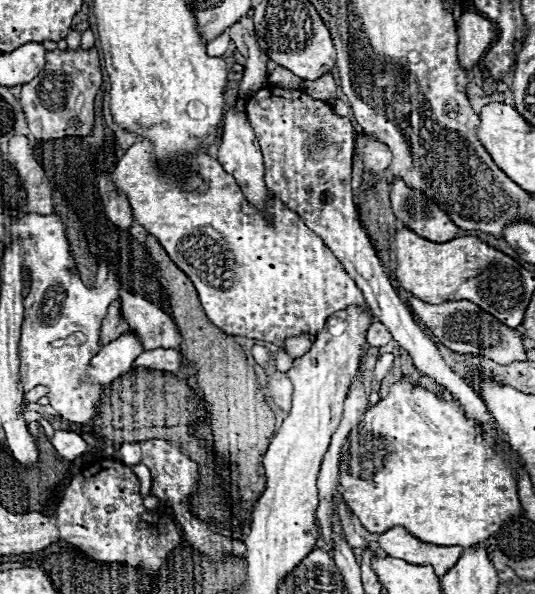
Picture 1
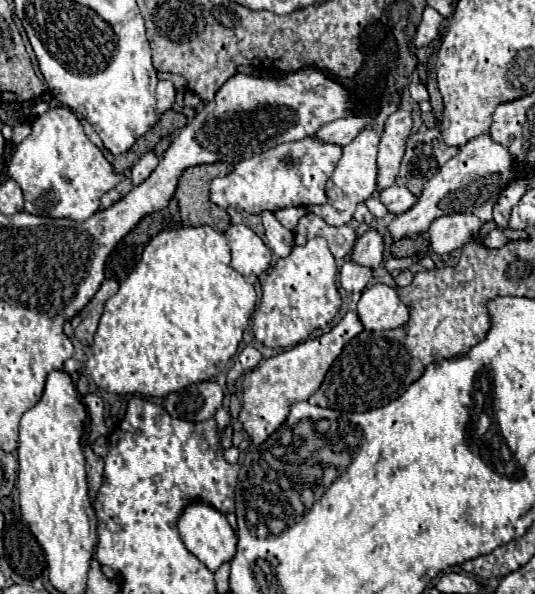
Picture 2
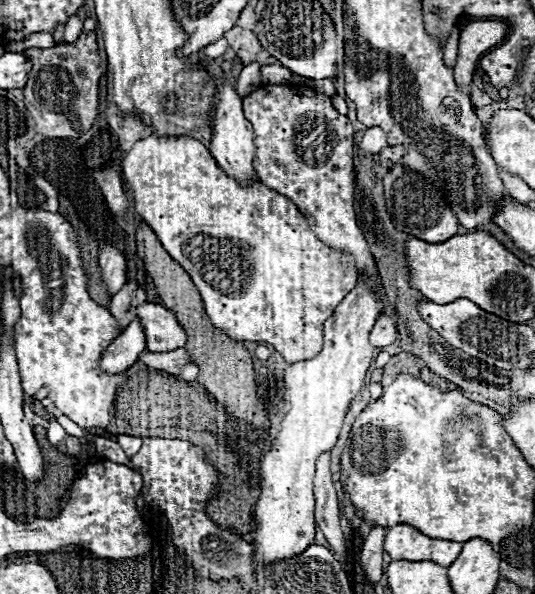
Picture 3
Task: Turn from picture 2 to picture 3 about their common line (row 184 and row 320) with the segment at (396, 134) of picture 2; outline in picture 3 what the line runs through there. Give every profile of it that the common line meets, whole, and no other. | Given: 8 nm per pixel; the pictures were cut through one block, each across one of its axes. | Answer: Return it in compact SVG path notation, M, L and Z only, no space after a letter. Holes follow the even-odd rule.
M380 316L380 318L376 320L372 332L370 332L370 342L372 342L372 346L374 346L374 348L384 348L384 346L392 344L396 338L398 338L398 334L396 334L396 328L394 328L392 318Z

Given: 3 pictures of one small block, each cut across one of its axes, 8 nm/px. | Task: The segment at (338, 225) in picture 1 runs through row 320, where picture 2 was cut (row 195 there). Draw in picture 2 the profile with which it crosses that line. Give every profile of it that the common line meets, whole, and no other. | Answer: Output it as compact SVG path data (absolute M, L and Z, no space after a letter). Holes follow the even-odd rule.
M396 184L392 188L386 188L384 192L380 192L378 198L392 214L402 214L402 212L410 210L418 200L406 186L396 186Z

